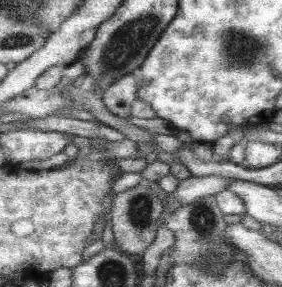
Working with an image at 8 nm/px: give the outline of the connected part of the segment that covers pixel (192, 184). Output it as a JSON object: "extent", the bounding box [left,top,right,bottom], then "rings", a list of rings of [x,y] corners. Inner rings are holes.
{"extent":[166,176,231,207],"rings":[[[189,176],[179,180],[177,187],[168,193],[169,201],[166,207],[174,201],[185,205],[200,197],[213,197],[216,193],[228,189],[231,180],[231,178],[219,176]]]}

